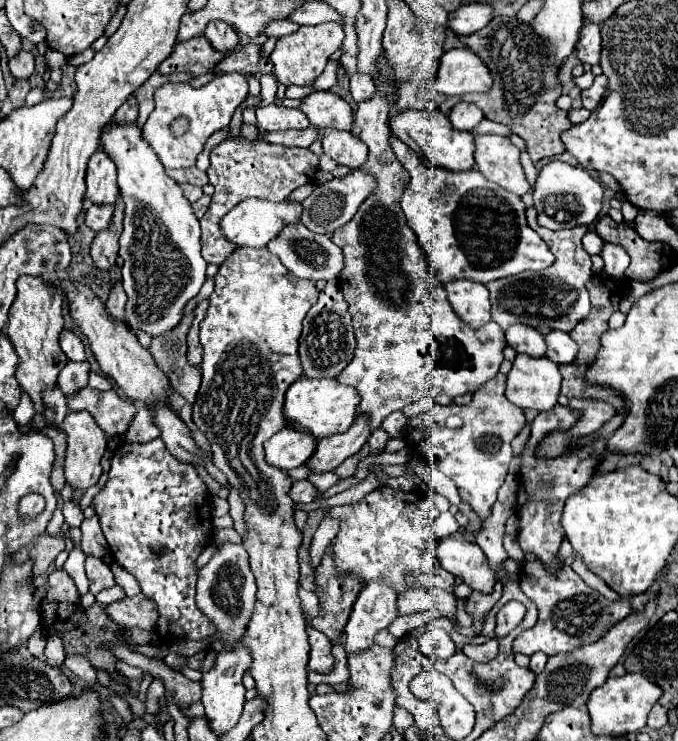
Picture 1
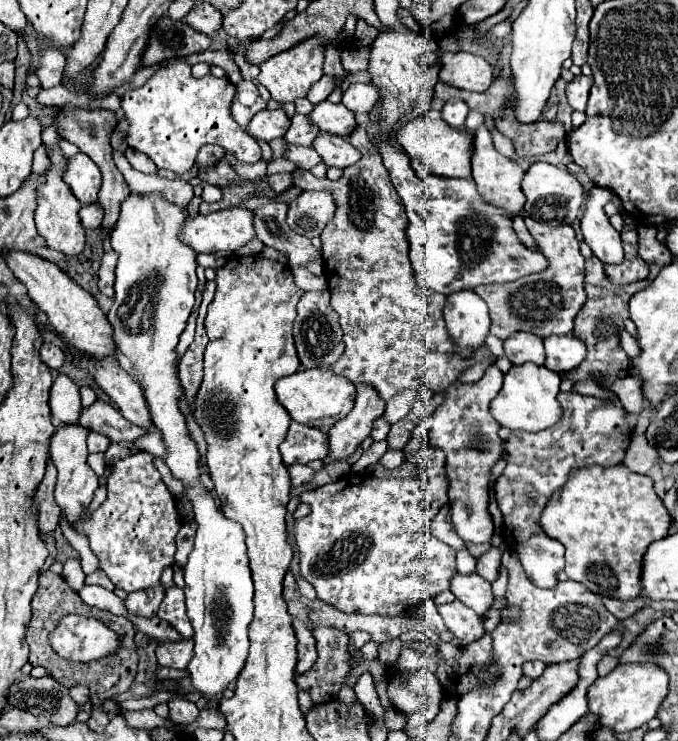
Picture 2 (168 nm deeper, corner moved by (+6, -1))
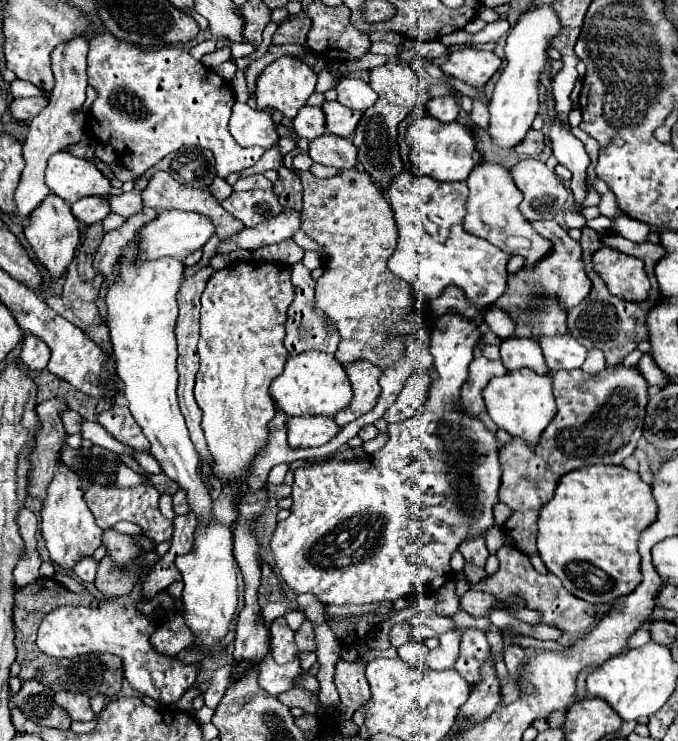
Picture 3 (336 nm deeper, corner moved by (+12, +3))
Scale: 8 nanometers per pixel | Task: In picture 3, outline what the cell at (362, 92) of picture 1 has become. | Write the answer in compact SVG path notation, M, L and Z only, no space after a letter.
M342 78L336 86L336 92L338 92L338 102L346 108L352 108L352 110L360 110L364 112L366 108L370 108L378 94L370 88L368 82L364 82L362 78Z

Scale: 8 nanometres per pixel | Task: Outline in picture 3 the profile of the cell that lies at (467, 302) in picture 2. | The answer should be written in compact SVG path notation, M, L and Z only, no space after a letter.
M446 314L438 318L436 328L432 330L432 346L430 354L434 356L434 368L438 372L438 378L430 384L430 396L426 406L412 418L400 422L400 424L390 424L388 426L388 442L384 448L380 448L374 454L366 454L362 460L338 460L338 458L324 458L318 460L312 466L298 468L294 472L294 486L292 486L292 508L290 516L282 522L278 522L274 536L270 540L270 548L276 560L276 568L280 576L284 578L286 586L294 594L314 594L322 604L372 604L372 602L382 602L382 600L398 600L398 598L410 598L410 596L434 596L442 584L450 582L454 572L450 568L450 556L458 550L460 542L466 542L468 538L478 538L486 536L486 532L494 526L494 504L498 502L498 488L500 488L500 478L502 478L502 468L498 460L498 440L496 434L486 428L486 424L480 418L472 418L470 414L464 414L460 406L456 406L456 398L460 398L460 386L468 378L468 364L474 360L474 346L480 342L478 328L470 324L468 320L460 318L458 314Z

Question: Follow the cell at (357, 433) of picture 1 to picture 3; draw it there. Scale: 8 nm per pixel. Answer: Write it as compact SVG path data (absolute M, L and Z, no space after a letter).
M364 360L350 362L344 368L346 368L346 374L348 374L352 390L354 390L354 400L348 408L340 410L334 416L336 424L340 424L340 426L356 420L358 416L370 412L376 406L378 396L380 396L378 378L382 374L382 370L378 366L372 366L372 362L364 362Z

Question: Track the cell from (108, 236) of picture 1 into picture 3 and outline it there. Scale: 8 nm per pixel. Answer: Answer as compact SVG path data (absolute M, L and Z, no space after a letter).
M42 96L40 98L14 98L8 110L14 118L30 122L30 118L34 118L46 104L48 104L48 100Z

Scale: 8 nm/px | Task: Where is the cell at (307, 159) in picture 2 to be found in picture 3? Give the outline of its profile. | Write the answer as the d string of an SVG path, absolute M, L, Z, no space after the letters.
M278 146L270 148L264 152L264 156L256 162L256 166L250 166L248 170L240 172L240 178L246 178L246 176L252 176L252 174L264 174L266 170L278 170L278 166L282 164L282 156L278 152Z

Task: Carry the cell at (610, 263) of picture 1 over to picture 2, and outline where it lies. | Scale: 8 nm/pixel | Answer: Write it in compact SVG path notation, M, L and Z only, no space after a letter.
M592 188L580 224L582 224L584 242L592 248L596 258L600 258L604 264L622 264L624 248L622 248L620 232L612 228L608 216L604 214L604 204L610 202L612 198L614 194L610 190Z

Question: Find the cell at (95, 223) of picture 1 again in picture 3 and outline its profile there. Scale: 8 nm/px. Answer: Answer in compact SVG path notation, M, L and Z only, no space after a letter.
M86 196L72 204L72 214L82 224L96 224L102 222L110 214L110 204L102 196Z

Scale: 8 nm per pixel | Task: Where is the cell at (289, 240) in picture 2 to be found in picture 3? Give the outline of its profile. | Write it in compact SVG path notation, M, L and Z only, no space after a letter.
M250 190L250 192L232 192L222 208L228 210L234 218L242 220L246 226L256 226L270 218L270 214L280 214L282 206L274 192L270 190Z

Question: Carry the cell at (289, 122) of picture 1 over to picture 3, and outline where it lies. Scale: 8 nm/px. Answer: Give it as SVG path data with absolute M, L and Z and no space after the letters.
M234 102L228 126L232 138L244 148L262 146L264 150L270 150L278 140L278 132L270 114L258 112L244 102Z

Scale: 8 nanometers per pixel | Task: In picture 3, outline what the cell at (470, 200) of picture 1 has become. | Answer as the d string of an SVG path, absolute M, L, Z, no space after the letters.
M400 172L388 188L388 200L394 210L394 220L398 228L398 246L394 254L388 258L388 268L398 278L406 280L412 286L414 294L422 294L426 298L438 298L446 286L458 286L466 292L466 298L470 300L472 306L490 306L506 290L506 278L508 278L506 264L510 260L510 254L462 230L462 218L466 214L464 208L466 198L468 198L466 182L436 182L424 174Z

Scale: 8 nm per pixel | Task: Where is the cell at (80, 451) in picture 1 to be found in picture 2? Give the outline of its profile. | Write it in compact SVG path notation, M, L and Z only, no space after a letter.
M76 424L76 426L60 426L54 432L52 444L50 444L52 462L54 462L56 470L58 470L54 498L56 498L58 506L62 508L62 514L66 516L66 520L70 524L74 524L76 520L82 520L82 512L88 508L88 504L94 498L94 490L98 488L98 476L88 466L86 438L88 438L88 430L84 426L80 426L80 424Z

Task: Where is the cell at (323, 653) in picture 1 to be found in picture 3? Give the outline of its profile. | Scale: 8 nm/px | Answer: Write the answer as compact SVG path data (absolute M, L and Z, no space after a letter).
M276 618L268 630L270 630L270 656L278 664L294 660L294 654L296 654L294 632L286 626L286 620Z

